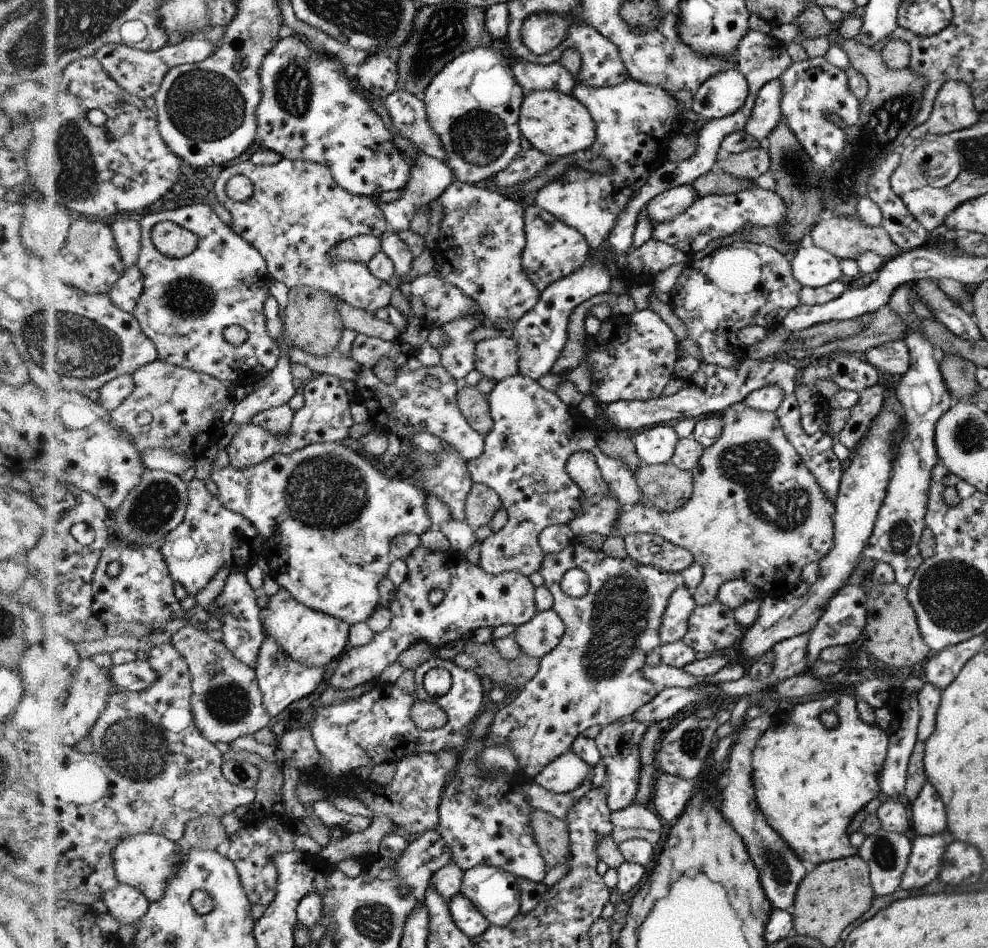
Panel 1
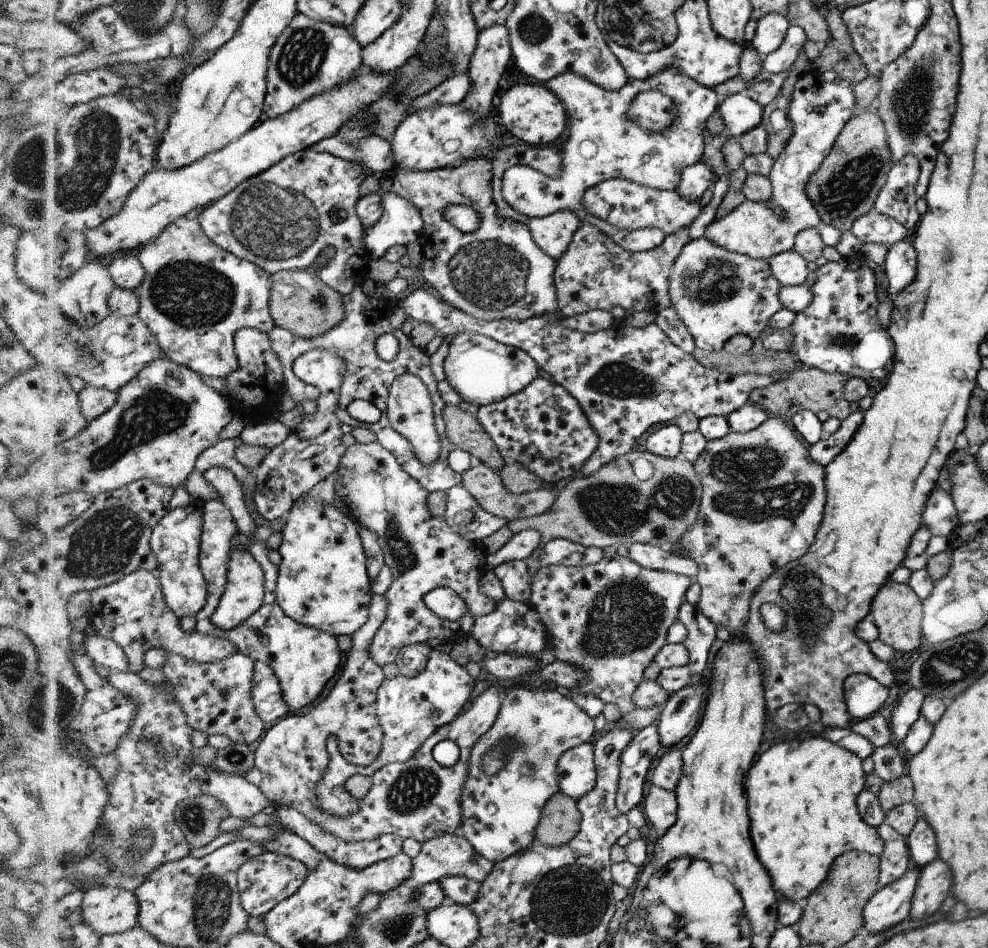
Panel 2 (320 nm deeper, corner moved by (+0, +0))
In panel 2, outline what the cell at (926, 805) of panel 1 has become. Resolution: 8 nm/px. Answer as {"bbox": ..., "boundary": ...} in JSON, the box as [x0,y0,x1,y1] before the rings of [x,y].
{"bbox":[909,818,936,869],"boundary":[[[918,818],[909,838],[910,854],[913,856],[916,866],[920,869],[936,860],[936,838],[932,828],[924,819]]]}

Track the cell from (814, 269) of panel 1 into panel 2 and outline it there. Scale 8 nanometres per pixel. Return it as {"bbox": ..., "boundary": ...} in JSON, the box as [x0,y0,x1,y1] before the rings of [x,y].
{"bbox":[769,250,810,288],"boundary":[[[794,250],[771,257],[769,263],[774,278],[777,278],[784,288],[804,284],[810,272],[807,260]]]}

